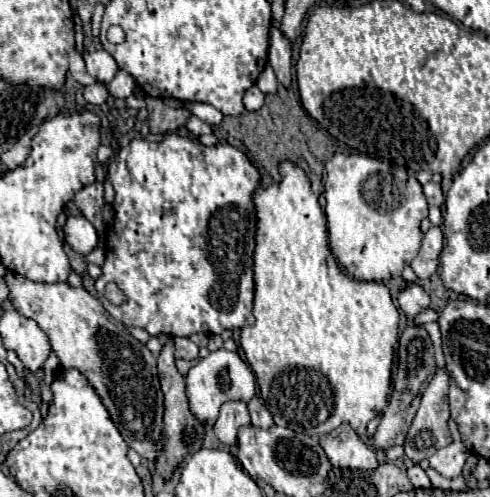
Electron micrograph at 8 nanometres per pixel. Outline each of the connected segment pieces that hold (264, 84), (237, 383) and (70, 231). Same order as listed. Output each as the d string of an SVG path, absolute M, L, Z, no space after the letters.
M266 65L255 84L264 94L270 94L276 92L279 82L273 69Z
M226 349L212 351L208 357L198 359L198 363L186 375L186 395L190 401L192 413L200 417L206 425L214 425L216 413L224 401L250 401L256 395L256 379L252 369L240 359L238 353L230 353Z
M70 215L64 225L64 235L66 235L66 243L82 255L88 255L98 241L96 229L84 215Z

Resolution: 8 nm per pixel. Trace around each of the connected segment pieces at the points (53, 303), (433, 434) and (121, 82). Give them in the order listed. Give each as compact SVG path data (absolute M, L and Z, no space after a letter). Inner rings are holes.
M6 271L4 279L14 309L22 317L34 319L48 335L52 351L60 361L60 369L78 369L102 399L126 445L144 459L154 461L160 449L164 413L156 357L130 335L124 323L114 321L102 303L84 287L72 287L66 281L54 285L34 283L12 271Z
M438 369L436 377L430 381L428 389L422 395L420 409L418 409L414 423L406 435L406 441L404 441L404 453L414 463L430 459L438 449L446 447L452 441L450 431L448 431L448 417L450 417L450 411L448 411L448 379L450 379L448 373L444 369Z
M120 71L120 73L114 77L114 81L110 83L110 93L112 93L114 97L126 99L126 97L132 95L132 89L134 89L134 87L136 87L134 79L132 79L128 73Z

